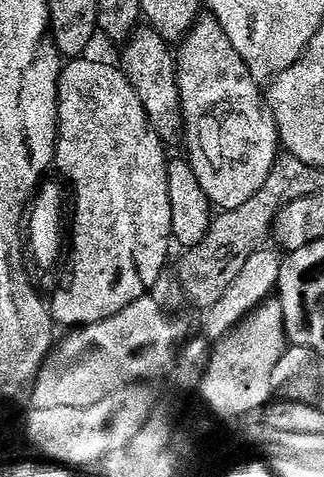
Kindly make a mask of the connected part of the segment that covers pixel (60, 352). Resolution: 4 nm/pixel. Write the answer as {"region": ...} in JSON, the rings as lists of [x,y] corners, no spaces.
{"region":[[[154,295],[129,302],[129,306],[101,322],[81,324],[64,331],[67,333],[52,343],[51,351],[31,383],[30,407],[89,406],[122,384],[146,381],[158,368],[166,364],[168,367],[181,340],[179,324]]]}

